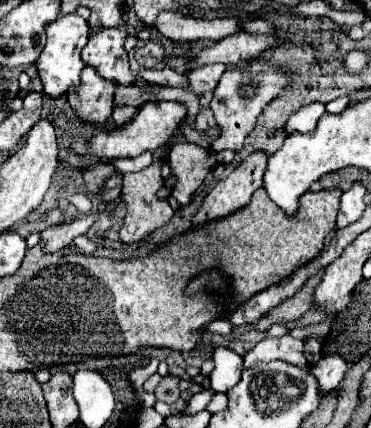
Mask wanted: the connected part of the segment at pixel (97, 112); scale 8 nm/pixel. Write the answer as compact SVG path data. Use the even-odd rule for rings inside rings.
M91 65L83 67L81 83L69 91L69 105L85 123L107 123L113 111L113 93L119 85L115 81L103 81Z

